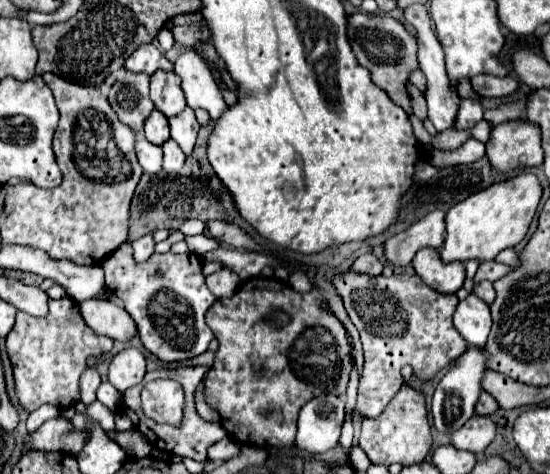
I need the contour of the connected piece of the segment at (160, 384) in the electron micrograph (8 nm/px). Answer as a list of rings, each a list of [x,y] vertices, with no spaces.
[[[154,380],[142,388],[142,410],[158,424],[178,426],[184,414],[184,390],[176,380]]]

